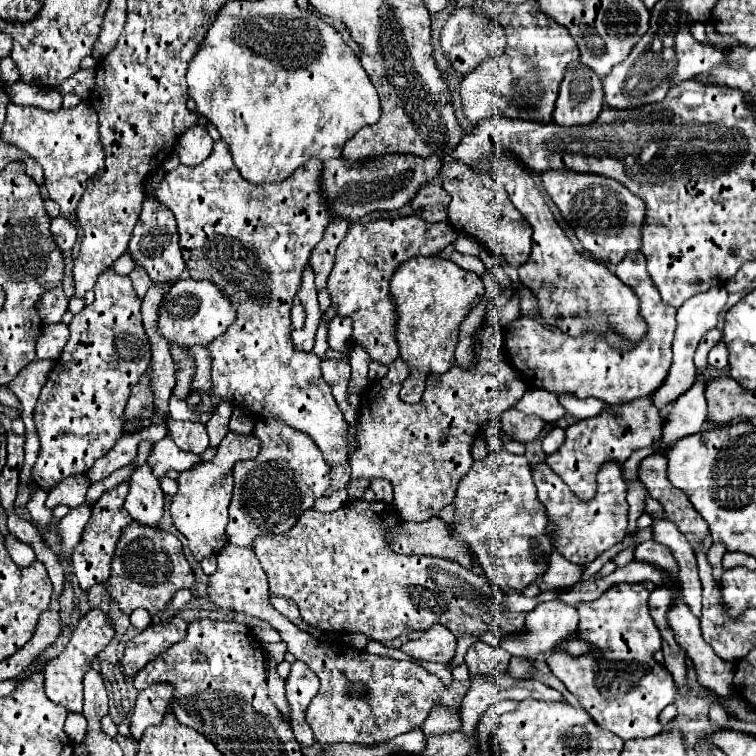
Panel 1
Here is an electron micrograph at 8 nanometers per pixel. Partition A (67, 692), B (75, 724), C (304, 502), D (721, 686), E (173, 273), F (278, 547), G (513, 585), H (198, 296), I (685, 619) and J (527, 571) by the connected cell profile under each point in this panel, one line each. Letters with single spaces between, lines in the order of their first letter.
A
B
C
D I
E
F
G J
H

